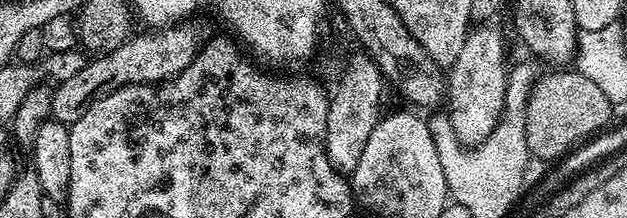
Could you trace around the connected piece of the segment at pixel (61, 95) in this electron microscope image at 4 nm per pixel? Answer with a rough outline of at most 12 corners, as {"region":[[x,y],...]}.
{"region":[[195,21],[133,33],[52,91],[52,118],[129,82],[159,84],[194,60]]}

